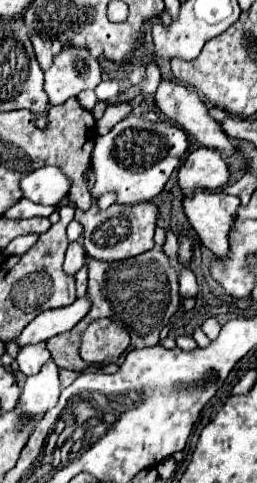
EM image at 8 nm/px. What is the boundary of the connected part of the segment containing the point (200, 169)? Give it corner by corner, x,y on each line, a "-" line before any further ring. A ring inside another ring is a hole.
199,147
191,151
177,173
179,187
187,191
195,189
225,189
233,173
233,165
225,153

